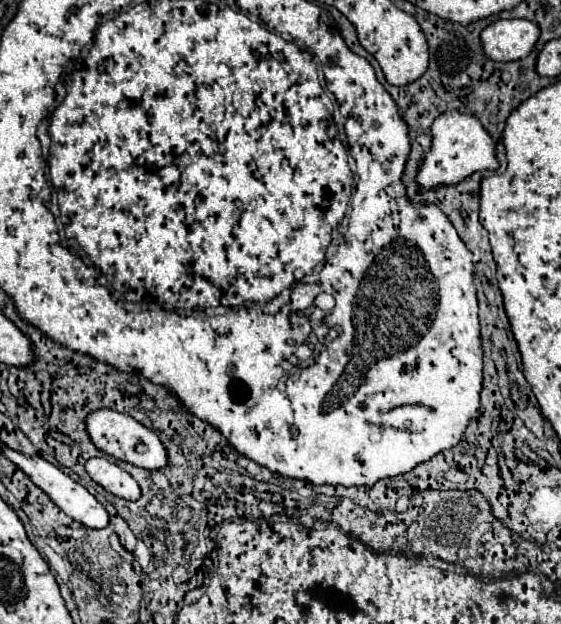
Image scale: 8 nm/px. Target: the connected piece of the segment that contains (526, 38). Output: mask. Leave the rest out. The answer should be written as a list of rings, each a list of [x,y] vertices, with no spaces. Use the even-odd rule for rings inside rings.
[[[495,20],[481,32],[485,54],[497,62],[525,58],[539,38],[539,26],[531,20]]]

